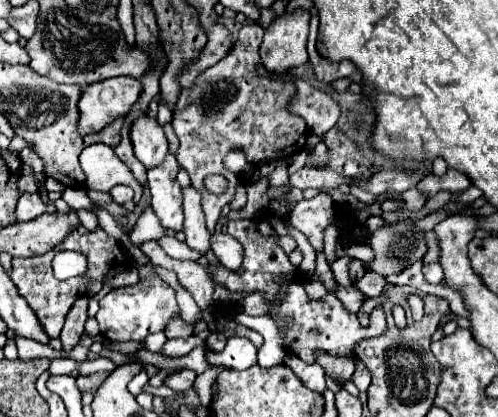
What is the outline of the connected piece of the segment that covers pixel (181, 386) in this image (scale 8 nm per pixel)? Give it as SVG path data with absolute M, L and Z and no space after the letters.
M179 369L179 371L171 373L171 375L165 379L165 385L171 387L173 391L183 393L183 391L187 391L187 389L193 387L195 377L197 377L195 371L191 371L191 369Z

